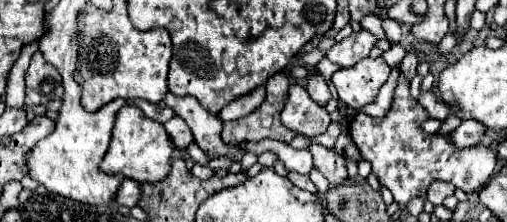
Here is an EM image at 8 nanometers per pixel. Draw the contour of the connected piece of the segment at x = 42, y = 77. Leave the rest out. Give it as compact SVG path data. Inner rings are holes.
M36 52L26 70L26 106L48 104L50 100L62 98L60 74L48 64L40 52Z

